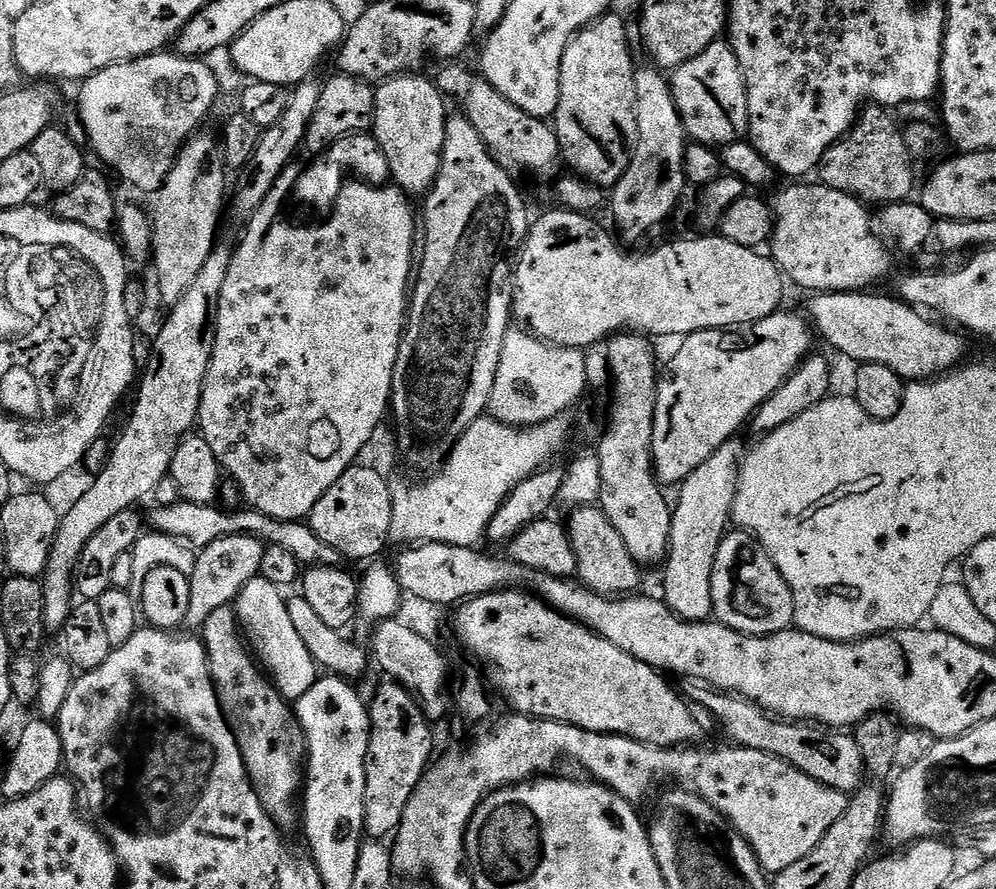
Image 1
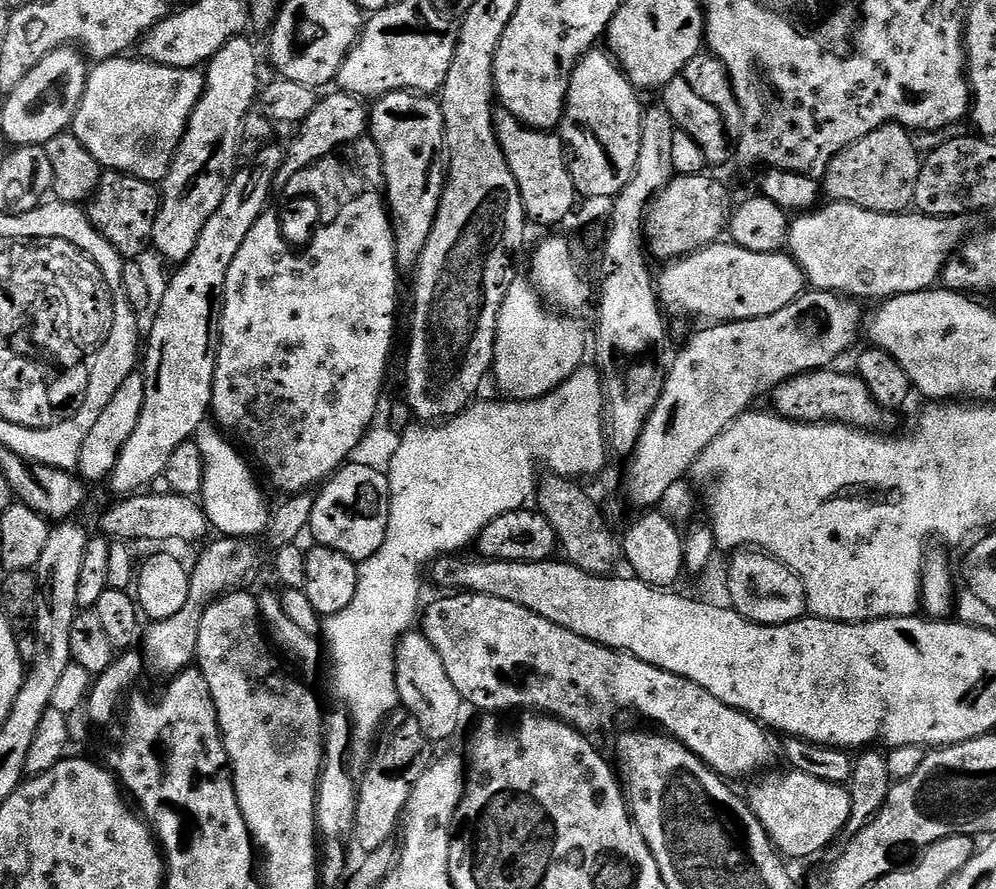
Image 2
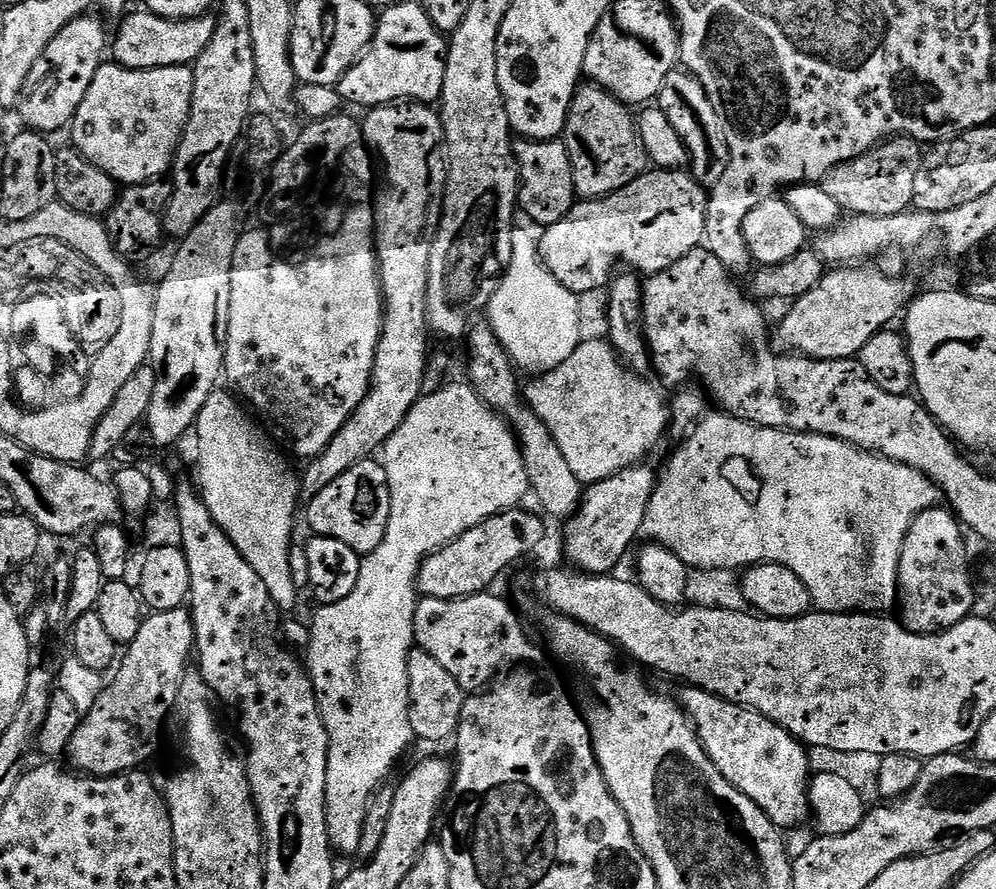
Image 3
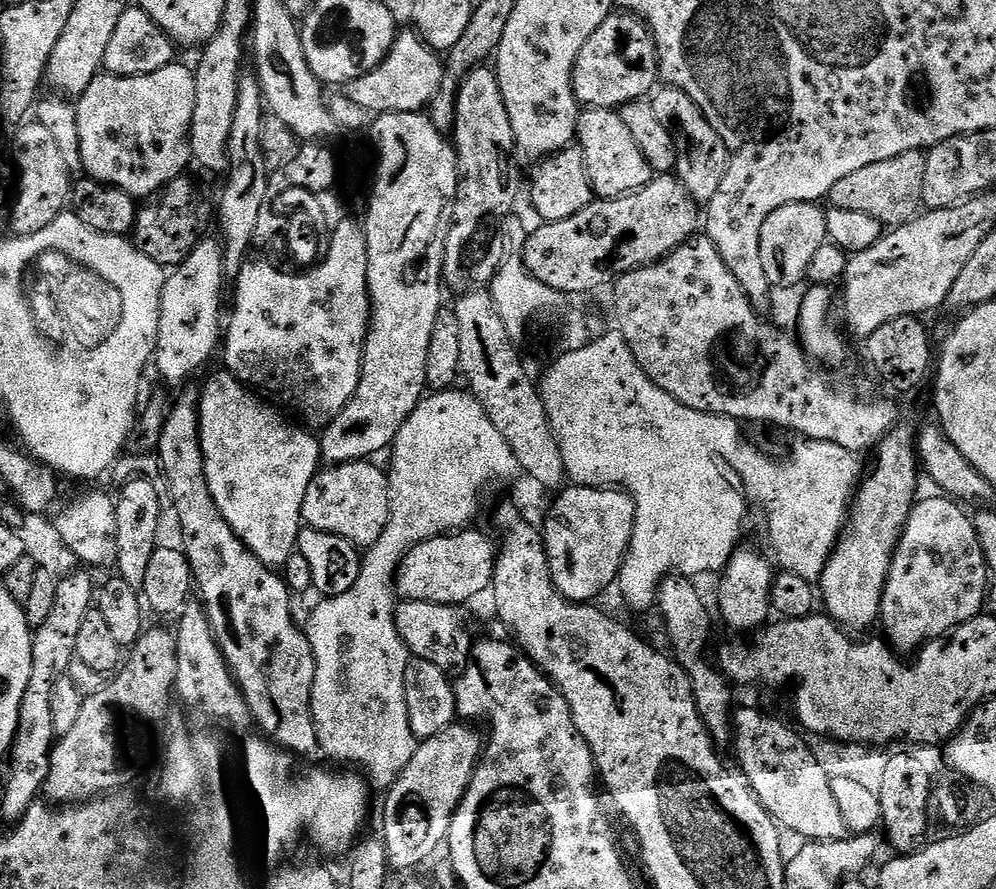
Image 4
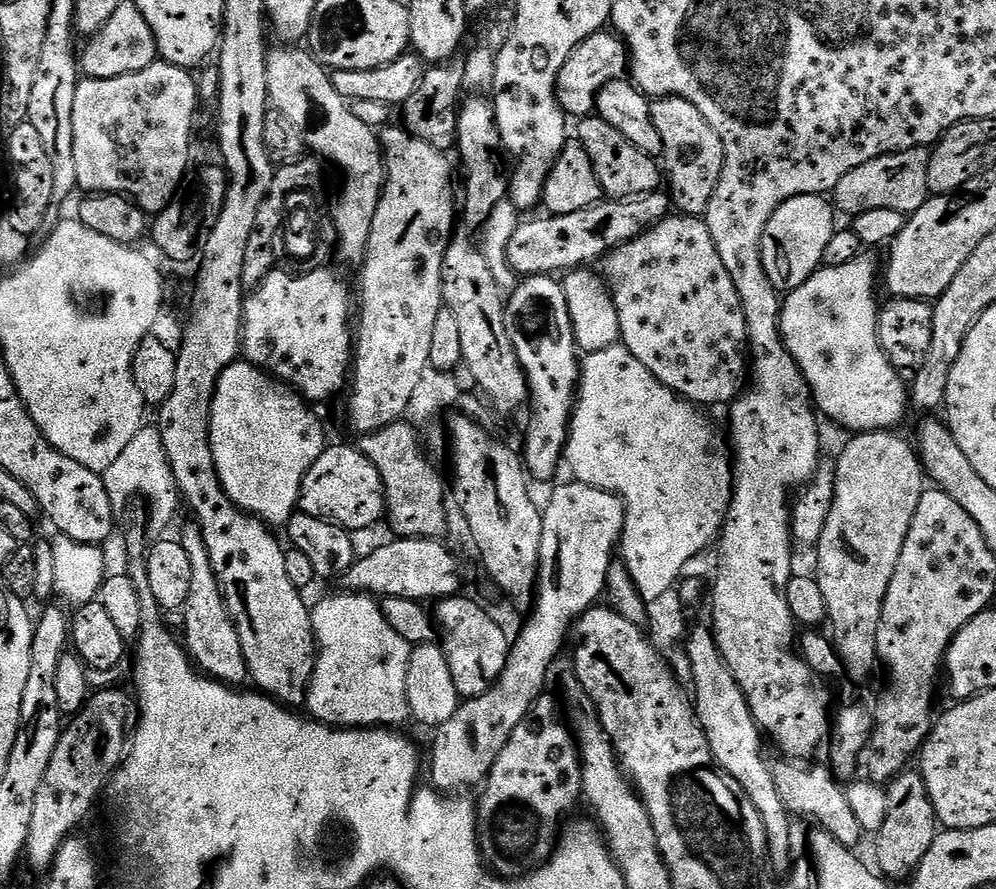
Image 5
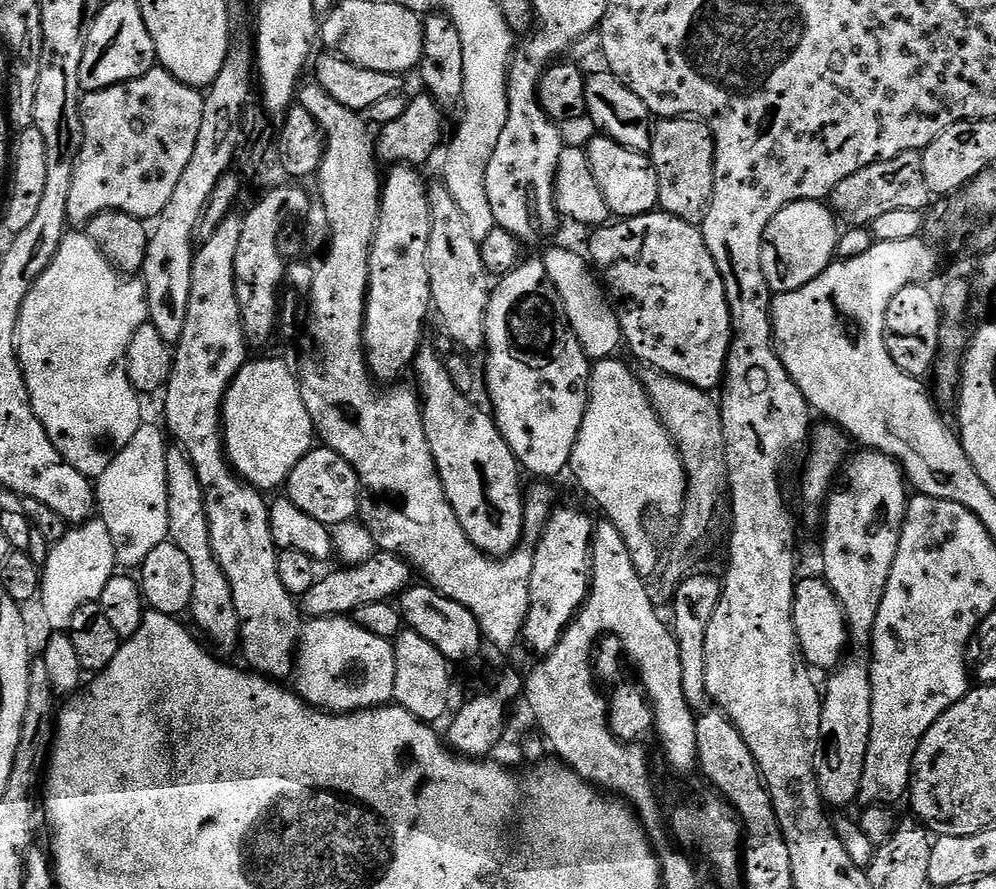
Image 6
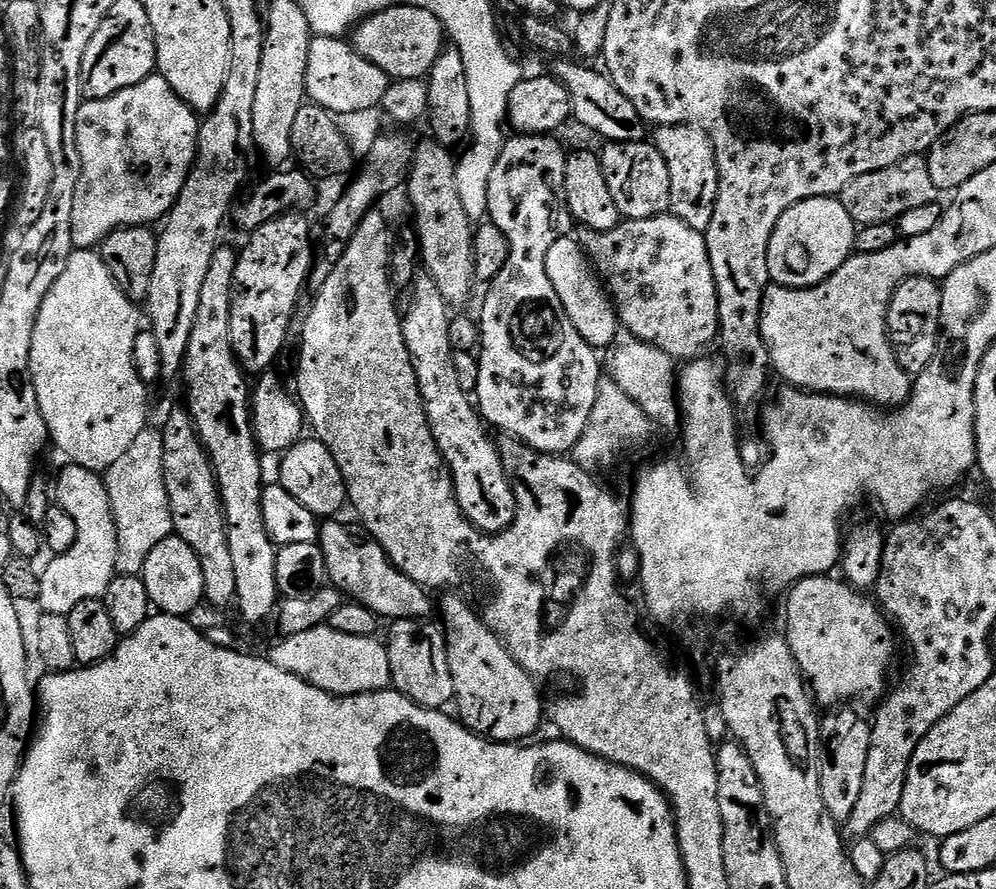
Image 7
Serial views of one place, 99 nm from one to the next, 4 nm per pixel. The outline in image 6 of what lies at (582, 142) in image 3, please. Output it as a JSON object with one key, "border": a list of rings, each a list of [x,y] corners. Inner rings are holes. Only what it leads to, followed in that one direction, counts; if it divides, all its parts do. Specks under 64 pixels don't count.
{"border":[[[596,134],[586,144],[586,151],[594,182],[598,182],[598,190],[602,190],[602,198],[606,198],[606,206],[613,217],[645,216],[647,212],[657,211],[660,203],[658,174],[652,165],[651,155],[622,146],[603,134]]]}

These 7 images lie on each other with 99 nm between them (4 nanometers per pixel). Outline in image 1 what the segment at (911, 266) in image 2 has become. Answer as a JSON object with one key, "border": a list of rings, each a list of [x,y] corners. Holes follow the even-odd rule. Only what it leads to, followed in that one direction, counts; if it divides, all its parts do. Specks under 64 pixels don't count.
{"border":[[[792,182],[789,188],[784,188],[776,196],[776,201],[771,201],[770,208],[774,213],[774,223],[772,226],[772,235],[770,237],[770,251],[771,259],[774,261],[777,268],[789,281],[792,280],[800,288],[805,288],[808,294],[823,294],[826,292],[864,292],[871,284],[876,284],[879,280],[884,280],[888,276],[888,271],[892,268],[892,260],[894,260],[893,253],[889,252],[886,245],[881,242],[876,233],[872,230],[872,222],[870,219],[870,212],[861,201],[857,200],[855,196],[839,192],[833,188],[827,188],[822,182],[815,182],[816,184],[804,184],[808,182]]]}

